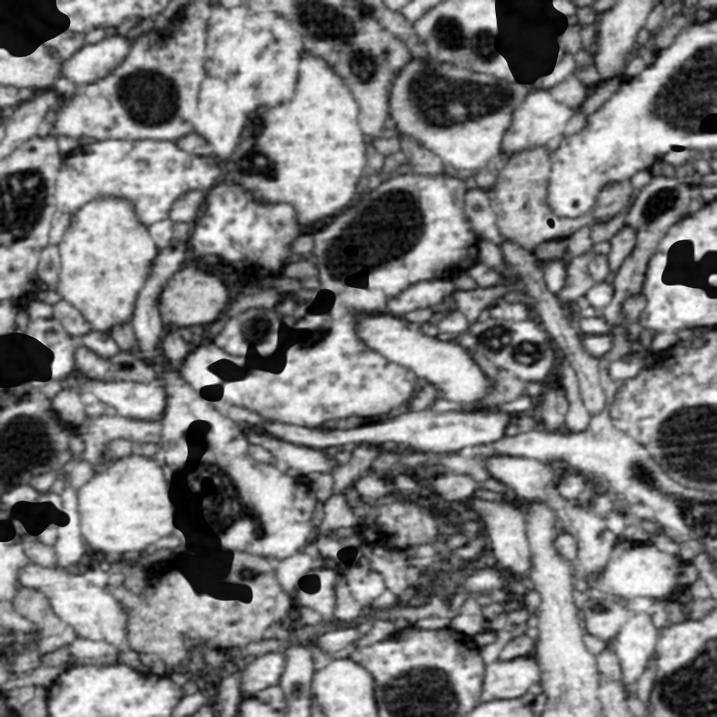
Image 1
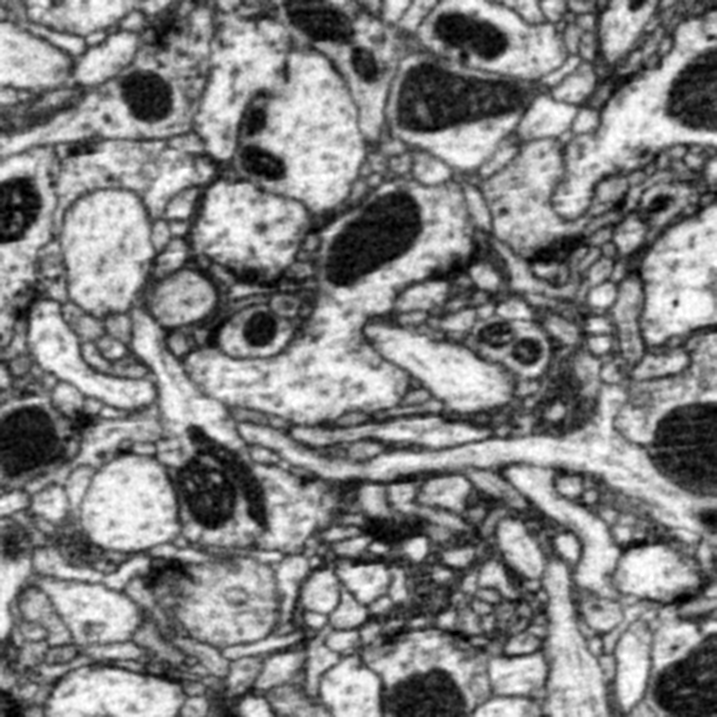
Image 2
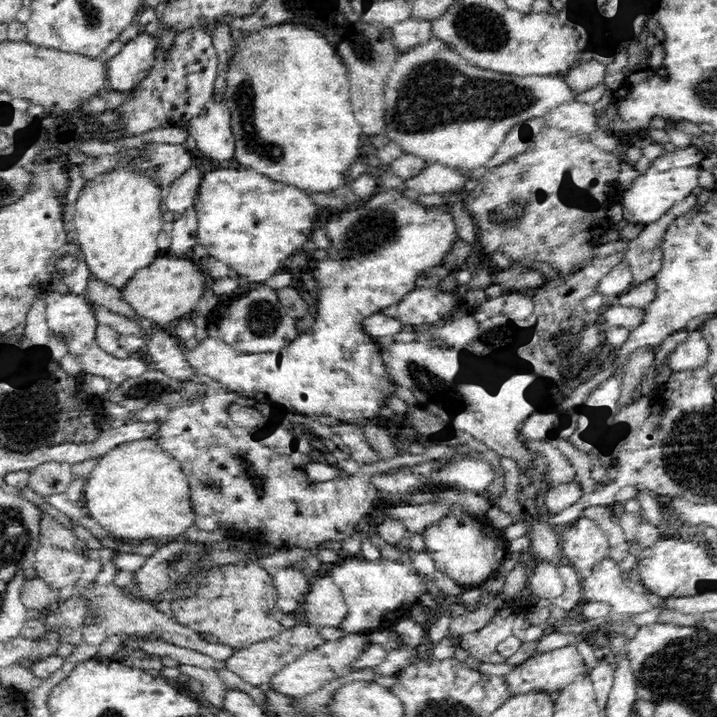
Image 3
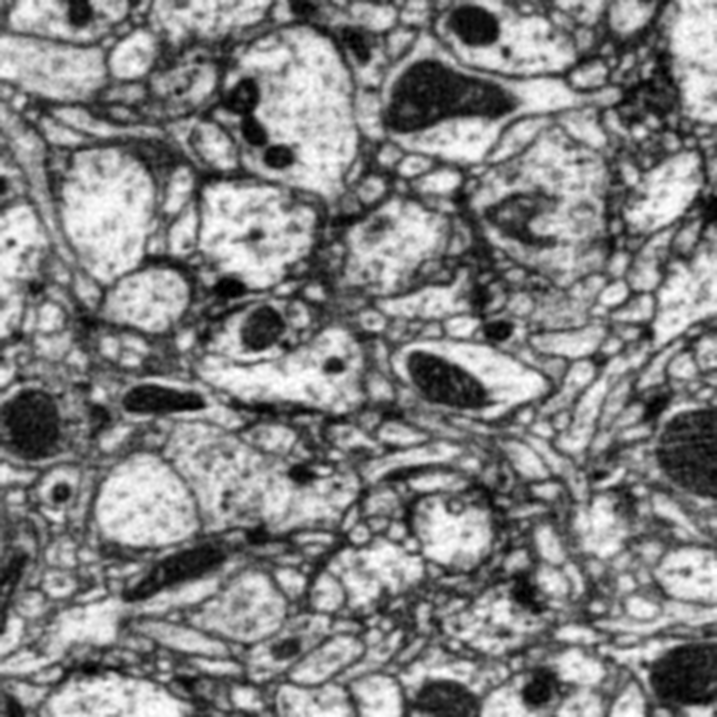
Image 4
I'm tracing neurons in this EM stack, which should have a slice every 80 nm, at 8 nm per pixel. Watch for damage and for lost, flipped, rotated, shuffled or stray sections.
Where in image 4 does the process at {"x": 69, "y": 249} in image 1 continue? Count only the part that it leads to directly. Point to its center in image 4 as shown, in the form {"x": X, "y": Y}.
{"x": 107, "y": 200}

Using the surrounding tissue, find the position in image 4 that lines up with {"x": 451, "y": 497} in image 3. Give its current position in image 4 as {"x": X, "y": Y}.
{"x": 442, "y": 481}

